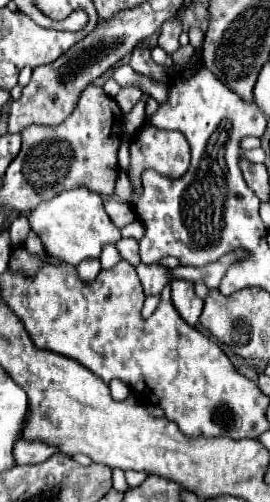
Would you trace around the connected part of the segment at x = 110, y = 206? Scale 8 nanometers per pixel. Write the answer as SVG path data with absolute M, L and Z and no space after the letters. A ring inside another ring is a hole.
M106 198L104 200L104 208L106 208L106 214L110 216L110 220L118 226L118 228L124 228L128 226L130 222L136 220L136 214L134 214L134 208L126 202L118 202L114 198Z

